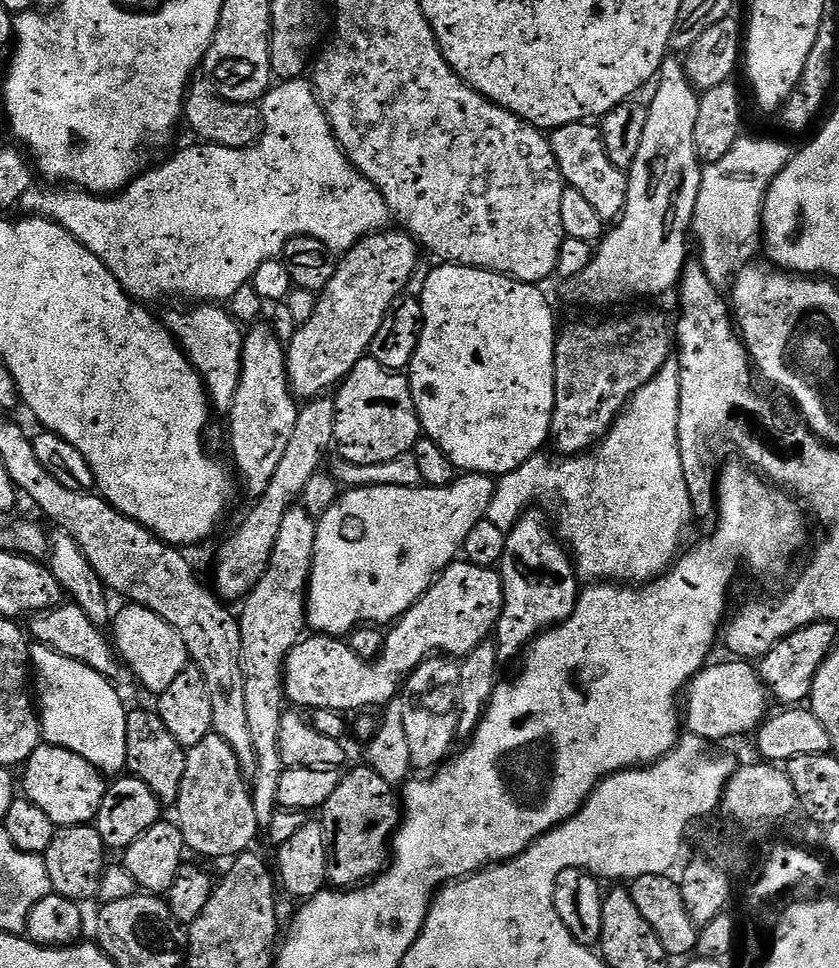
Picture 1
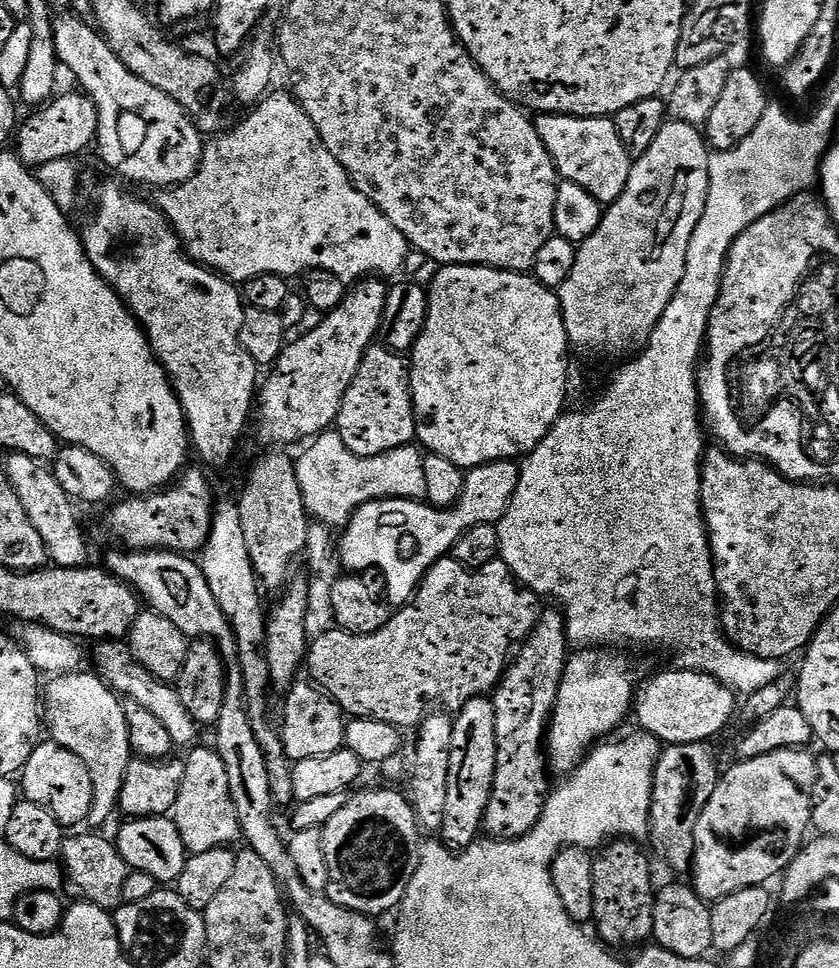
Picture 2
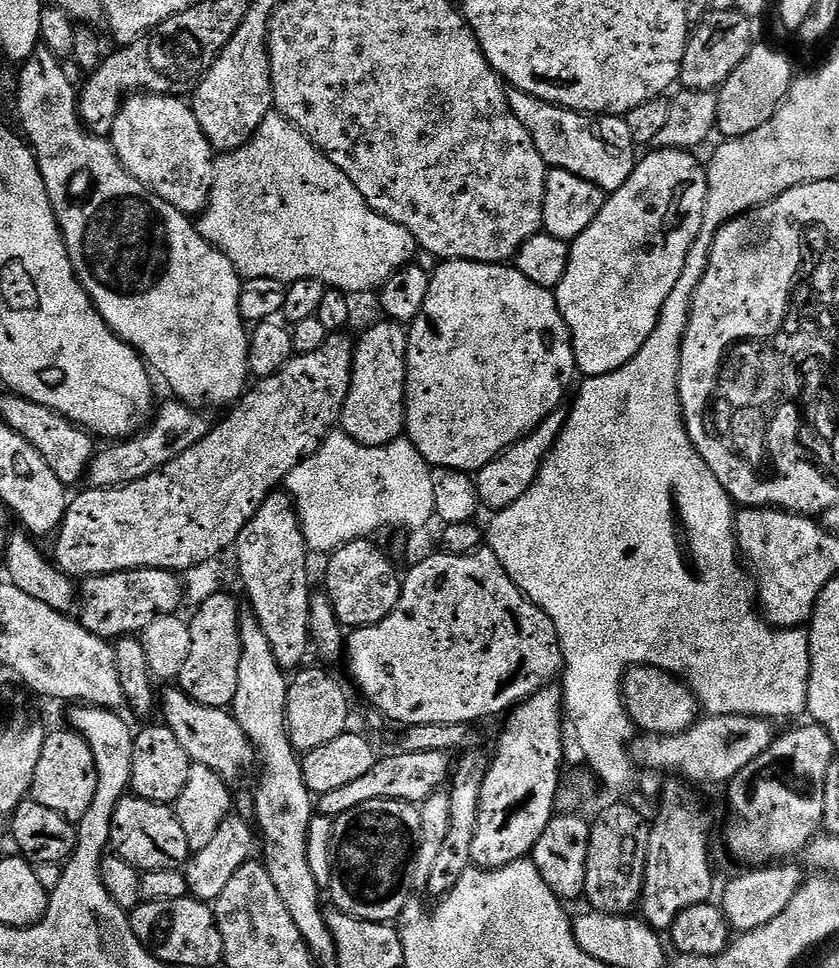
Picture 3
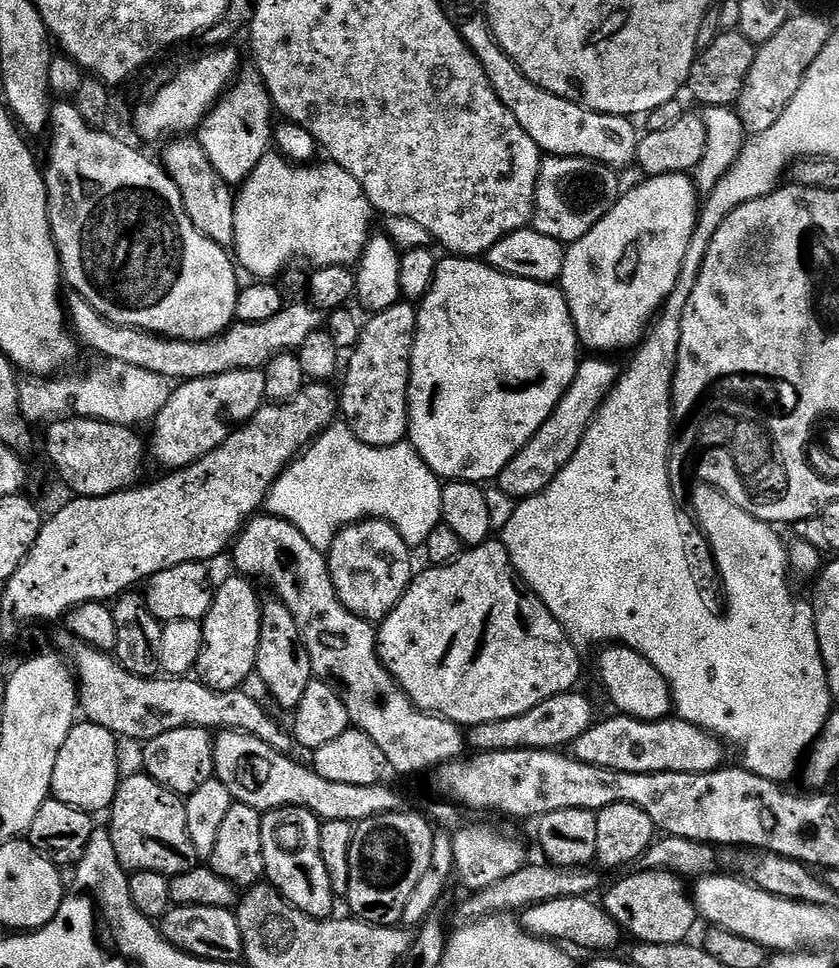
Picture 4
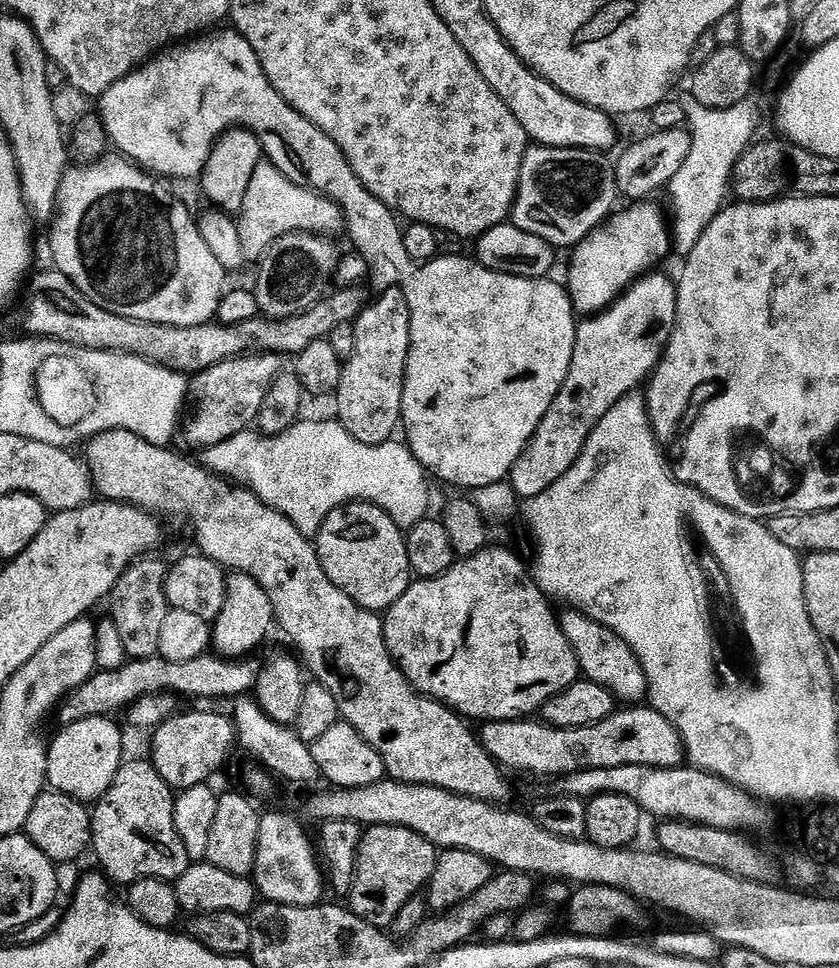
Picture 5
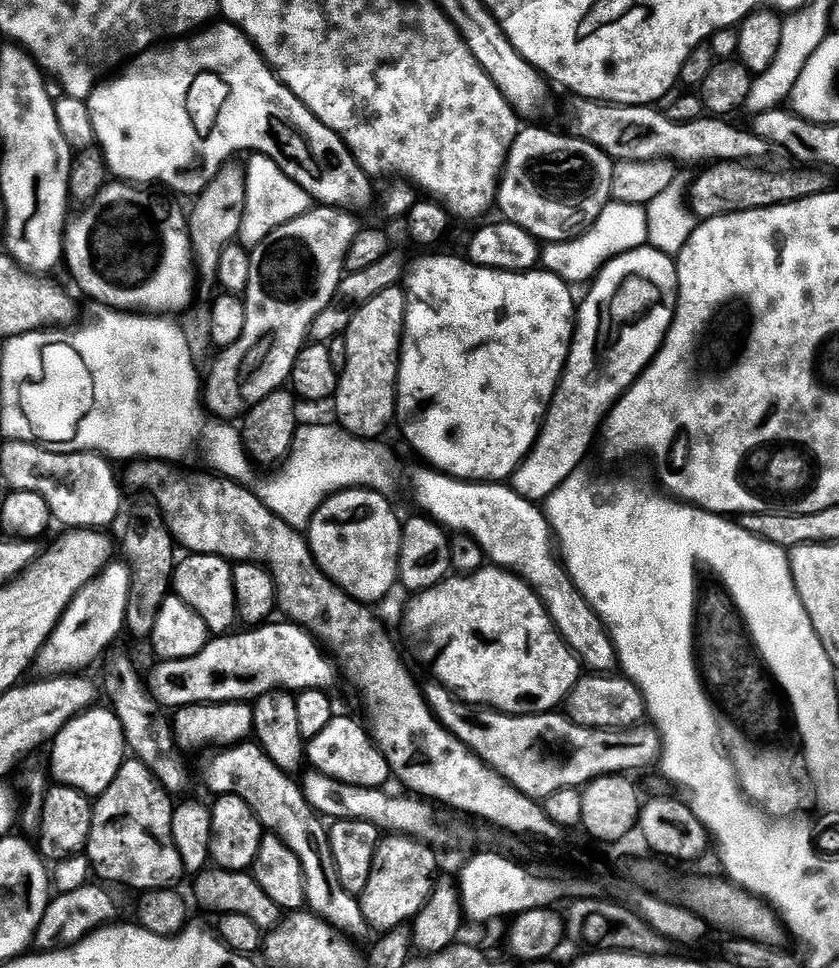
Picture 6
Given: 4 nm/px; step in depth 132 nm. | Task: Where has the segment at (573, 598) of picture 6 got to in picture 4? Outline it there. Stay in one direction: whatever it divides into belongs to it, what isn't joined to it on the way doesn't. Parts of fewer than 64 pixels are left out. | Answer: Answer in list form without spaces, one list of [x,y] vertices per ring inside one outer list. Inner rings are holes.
[[[619,642],[609,643],[599,649],[600,657],[596,660],[596,672],[600,675],[600,684],[604,687],[604,692],[608,695],[608,700],[613,704],[617,713],[633,716],[635,720],[662,720],[669,715],[672,708],[673,693],[668,691],[666,678],[653,666],[642,654],[638,654],[632,648],[625,648]]]

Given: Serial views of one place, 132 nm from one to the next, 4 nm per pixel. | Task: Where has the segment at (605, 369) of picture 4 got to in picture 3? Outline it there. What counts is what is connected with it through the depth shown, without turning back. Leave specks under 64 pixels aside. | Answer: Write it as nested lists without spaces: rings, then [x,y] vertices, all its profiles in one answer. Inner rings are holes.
[[[563,411],[552,412],[535,430],[522,437],[517,444],[512,445],[501,456],[494,458],[494,462],[490,462],[475,473],[478,498],[485,509],[492,508],[493,513],[501,512],[514,502],[518,502],[518,498],[522,498],[522,494],[526,494],[526,490],[530,490],[534,478],[538,478],[538,470],[542,466],[542,462],[550,454],[550,450],[556,444],[556,439],[560,437],[565,419]]]

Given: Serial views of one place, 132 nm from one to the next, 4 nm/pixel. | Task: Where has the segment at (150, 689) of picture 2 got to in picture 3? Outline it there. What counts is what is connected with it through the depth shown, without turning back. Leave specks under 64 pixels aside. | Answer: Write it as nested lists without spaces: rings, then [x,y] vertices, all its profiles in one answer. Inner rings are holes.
[[[179,686],[165,688],[168,689],[162,692],[163,723],[178,738],[178,742],[182,742],[182,750],[186,750],[192,763],[214,770],[223,780],[229,782],[242,779],[251,770],[252,763],[257,763],[258,753],[246,730],[238,726],[231,711],[226,708],[202,706],[202,702],[194,702],[194,698],[187,696]]]

